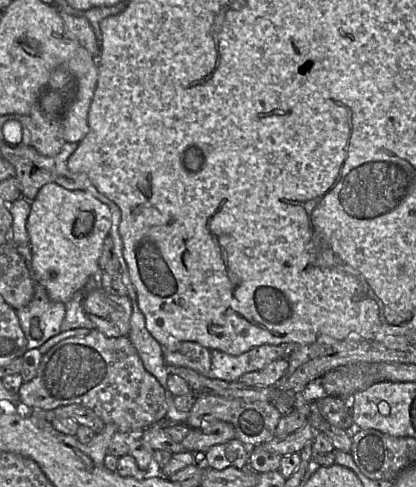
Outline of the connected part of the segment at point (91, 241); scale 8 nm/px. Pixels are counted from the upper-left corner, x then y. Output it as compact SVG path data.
M45 184L31 202L27 220L32 265L48 297L66 304L99 269L103 243L109 235L111 213L107 205L89 192L67 190L58 184Z

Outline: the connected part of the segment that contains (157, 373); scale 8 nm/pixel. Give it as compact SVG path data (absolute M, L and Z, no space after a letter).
M129 288L128 297L132 303L132 314L130 318L130 331L127 337L136 348L145 369L166 388L170 373L163 358L164 346L147 330L145 316L138 306L136 290Z

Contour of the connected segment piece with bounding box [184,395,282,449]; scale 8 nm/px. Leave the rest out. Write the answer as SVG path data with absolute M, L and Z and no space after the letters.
M197 395L184 424L190 428L199 428L214 420L230 423L235 429L235 438L252 449L275 437L275 430L281 416L281 413L270 402L248 401L243 398L216 395Z

